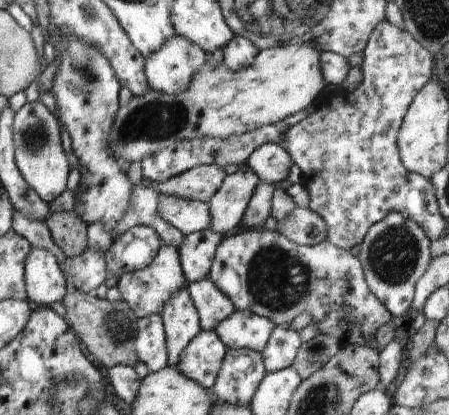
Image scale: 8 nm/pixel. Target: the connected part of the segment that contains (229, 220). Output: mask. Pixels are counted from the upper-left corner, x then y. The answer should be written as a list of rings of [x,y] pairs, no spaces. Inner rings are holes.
[[[247,165],[240,167],[233,175],[226,175],[223,185],[209,201],[212,217],[210,229],[223,237],[239,228],[258,184],[260,177]]]

